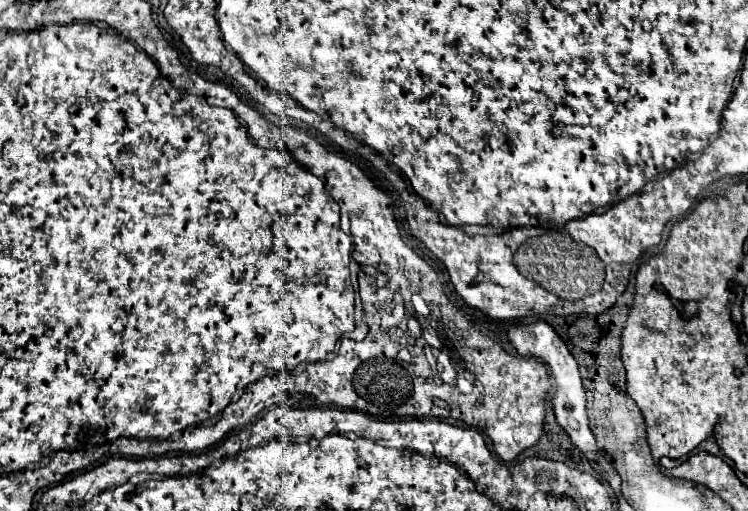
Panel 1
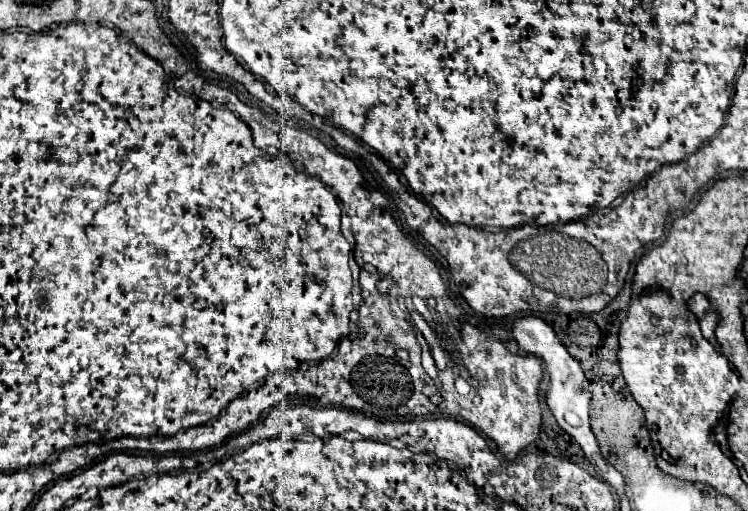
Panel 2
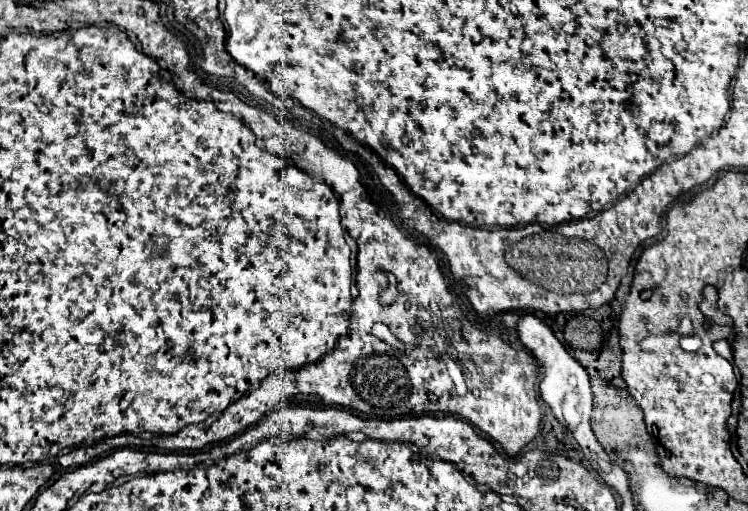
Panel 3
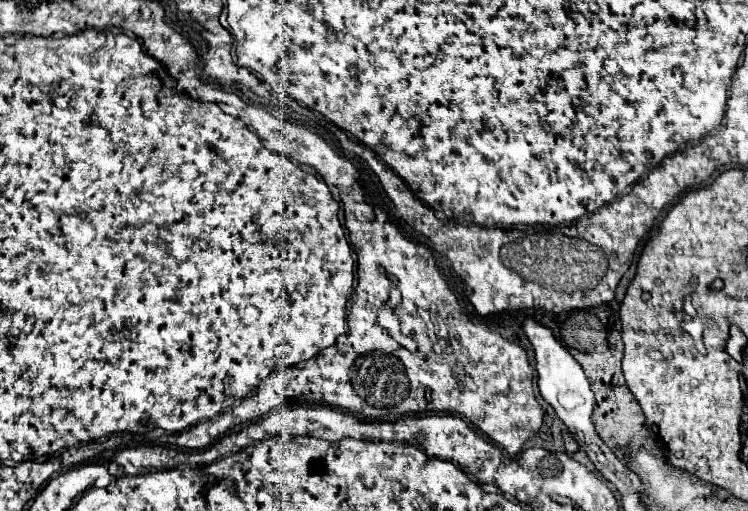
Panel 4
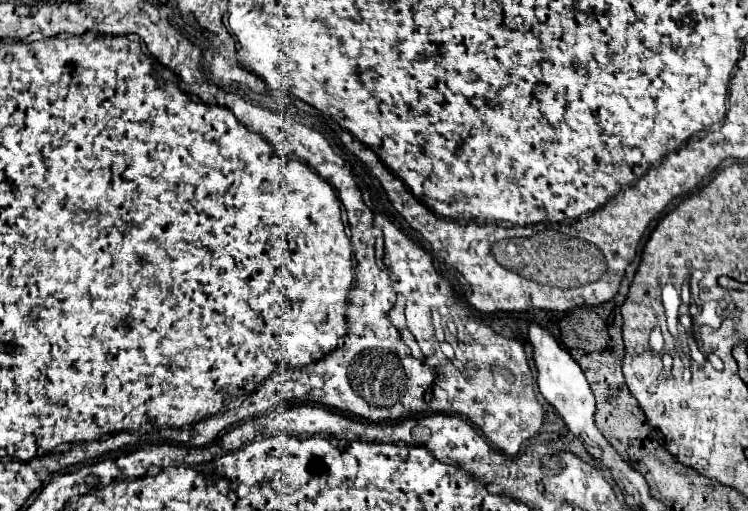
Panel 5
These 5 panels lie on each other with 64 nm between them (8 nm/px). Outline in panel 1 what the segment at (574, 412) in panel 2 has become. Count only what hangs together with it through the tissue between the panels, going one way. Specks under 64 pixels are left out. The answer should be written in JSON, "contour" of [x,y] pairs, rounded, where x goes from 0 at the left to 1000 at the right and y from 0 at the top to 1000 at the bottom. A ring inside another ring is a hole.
{"contour":[[[725,626],[714,630],[714,634],[703,634],[703,638],[684,638],[679,646],[679,665],[695,697],[714,697],[714,701],[722,701],[727,712],[733,712],[733,720],[743,744],[741,810],[743,810],[746,830],[765,857],[765,865],[767,869],[794,869],[797,861],[786,838],[786,818],[783,818],[783,771],[781,771],[775,724],[773,724],[773,712],[770,712],[767,697],[762,693],[759,677],[754,673],[754,665],[741,650],[741,642],[735,634],[730,634]]]}

